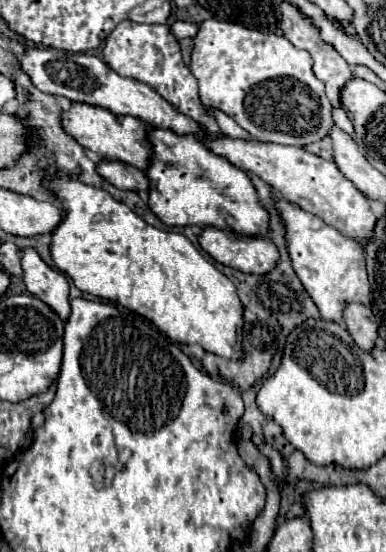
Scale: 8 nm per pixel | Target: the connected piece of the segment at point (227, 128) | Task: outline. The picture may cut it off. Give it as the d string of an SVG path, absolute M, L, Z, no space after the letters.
M206 107L206 113L208 115L212 115L214 119L216 119L216 123L218 123L218 127L220 127L220 131L224 133L224 135L228 135L228 137L234 137L234 139L250 139L250 135L248 135L248 131L244 131L232 117L228 117L228 115L224 115L220 109L214 109L214 107Z

